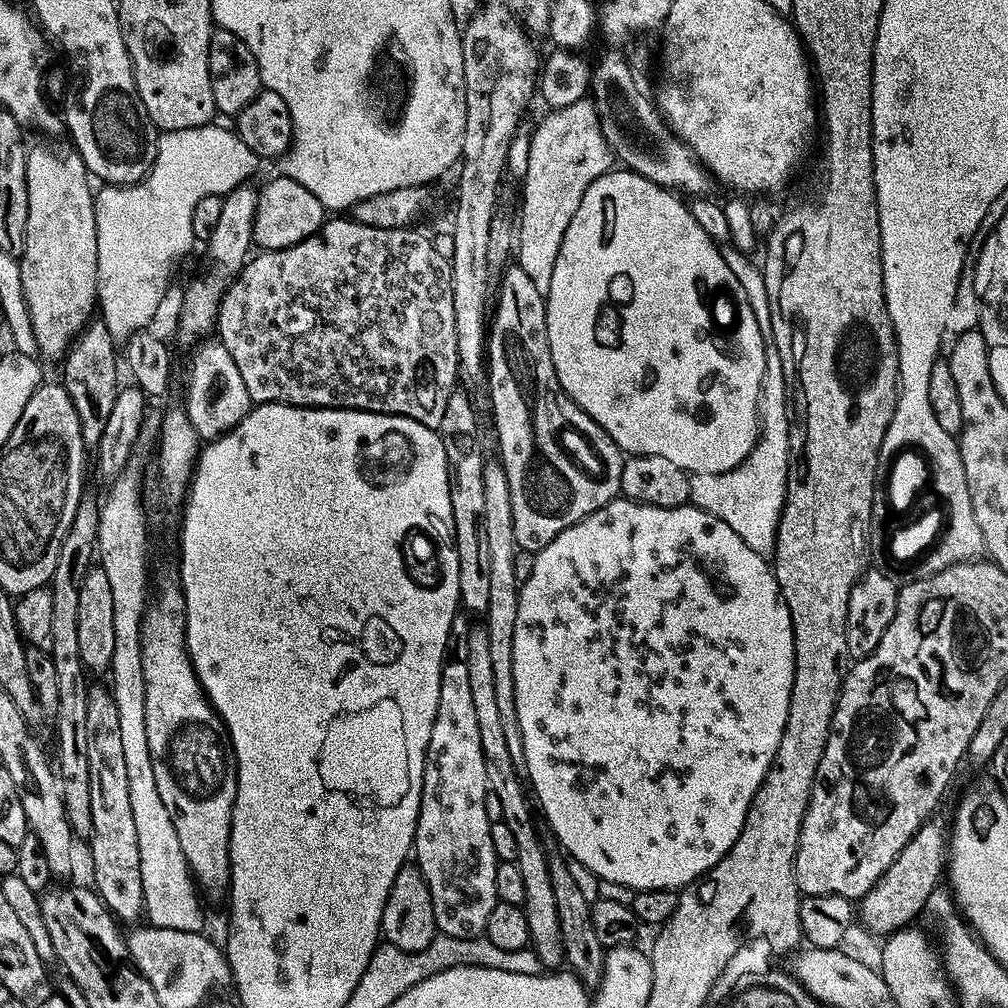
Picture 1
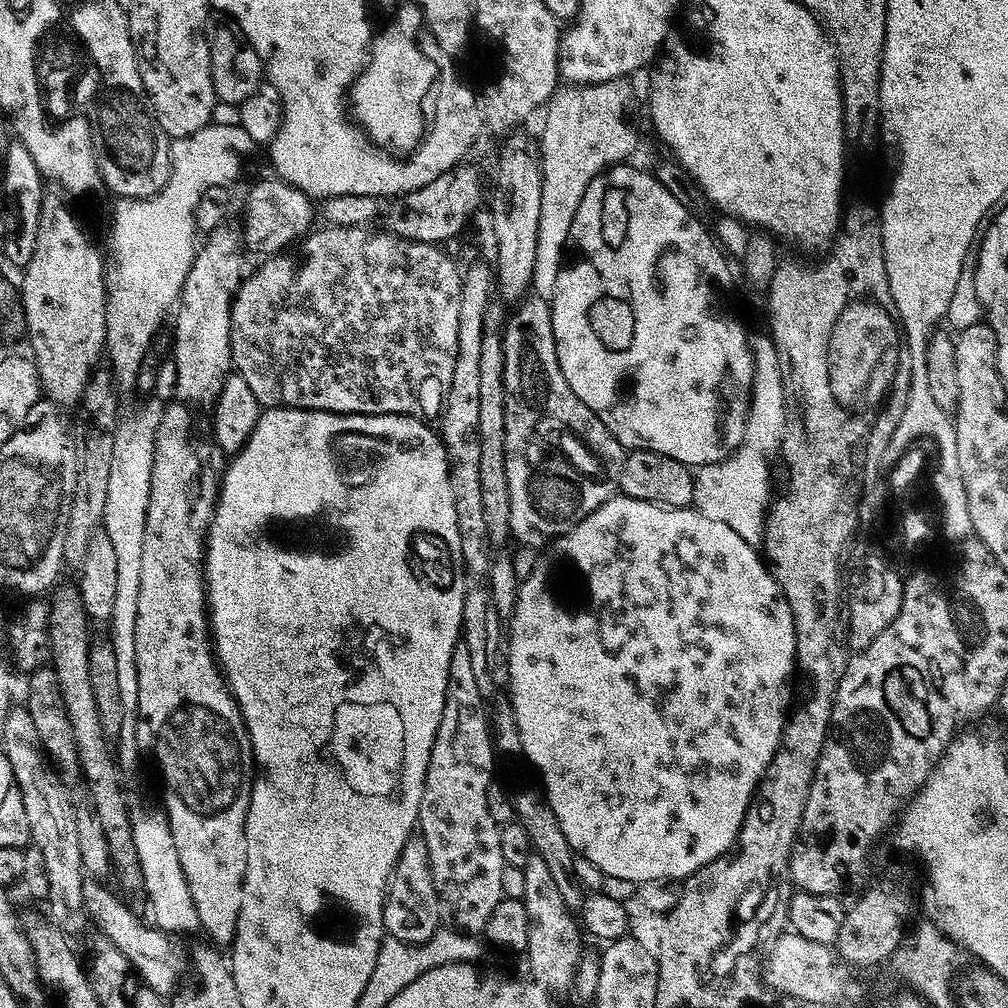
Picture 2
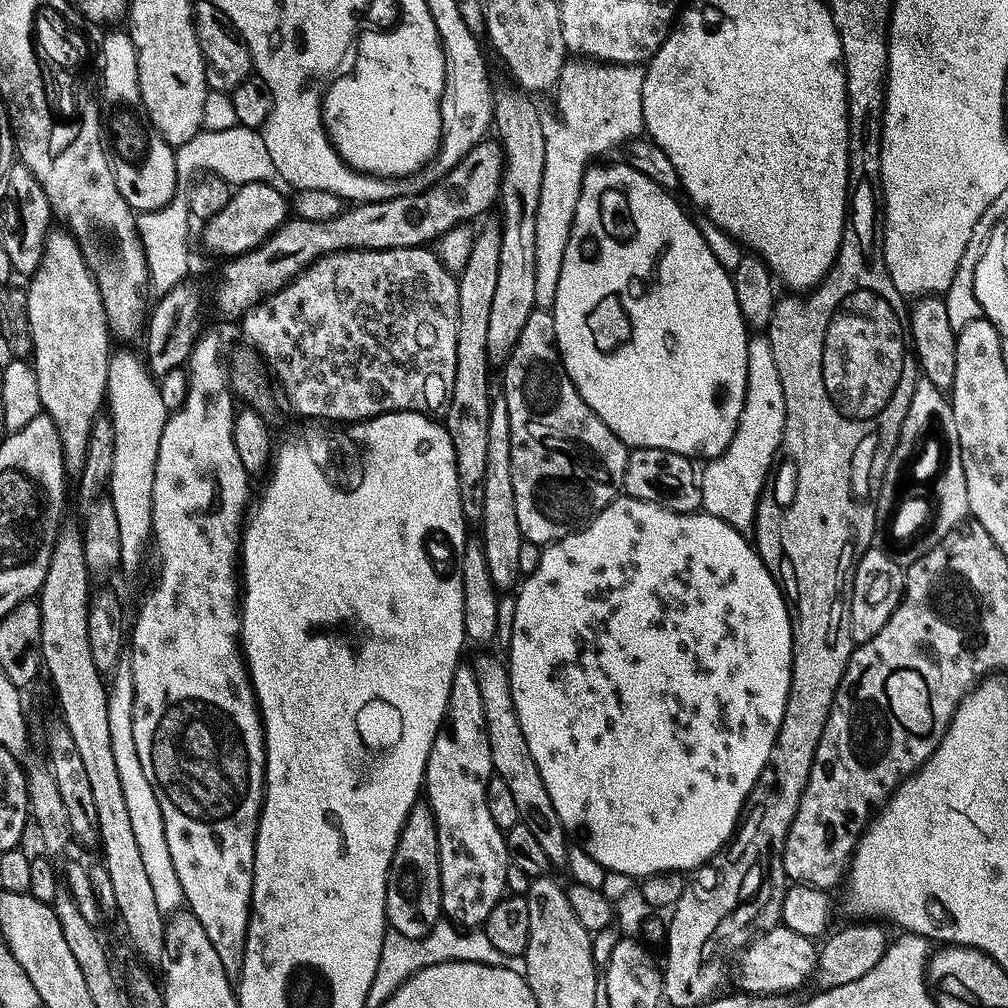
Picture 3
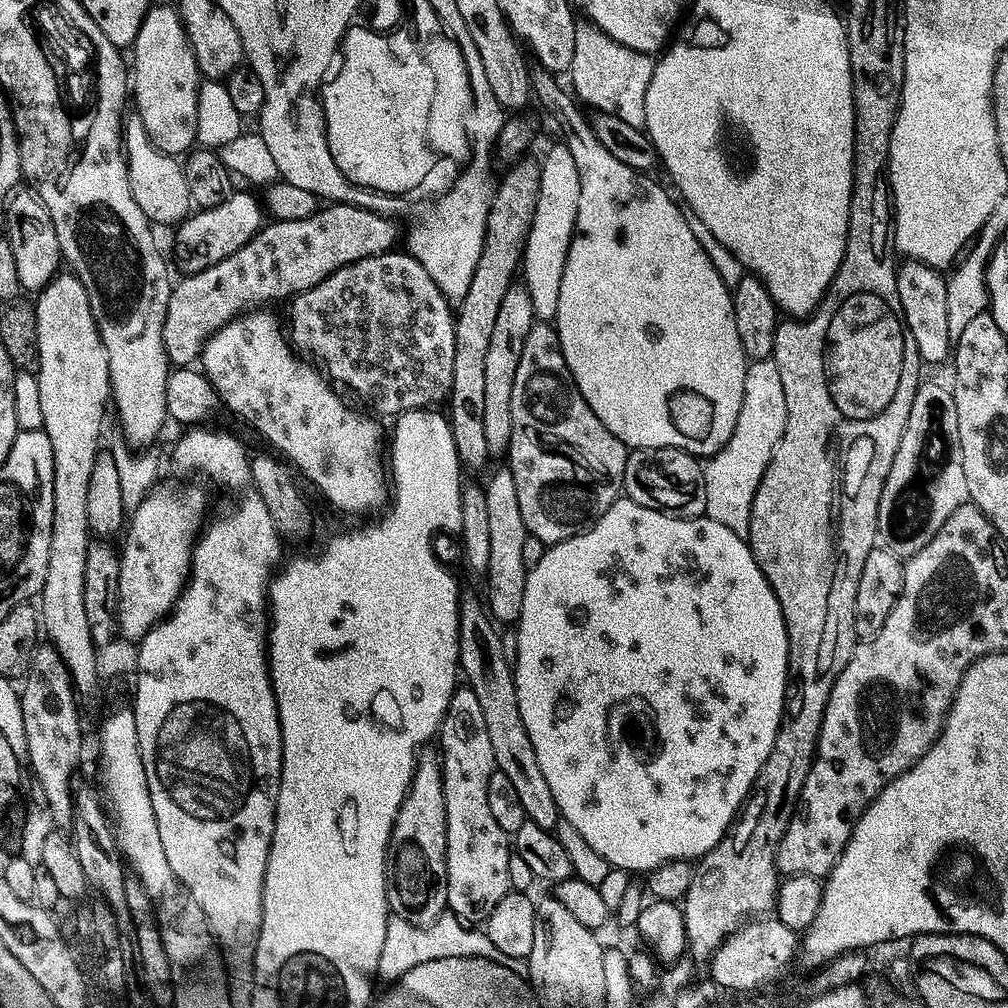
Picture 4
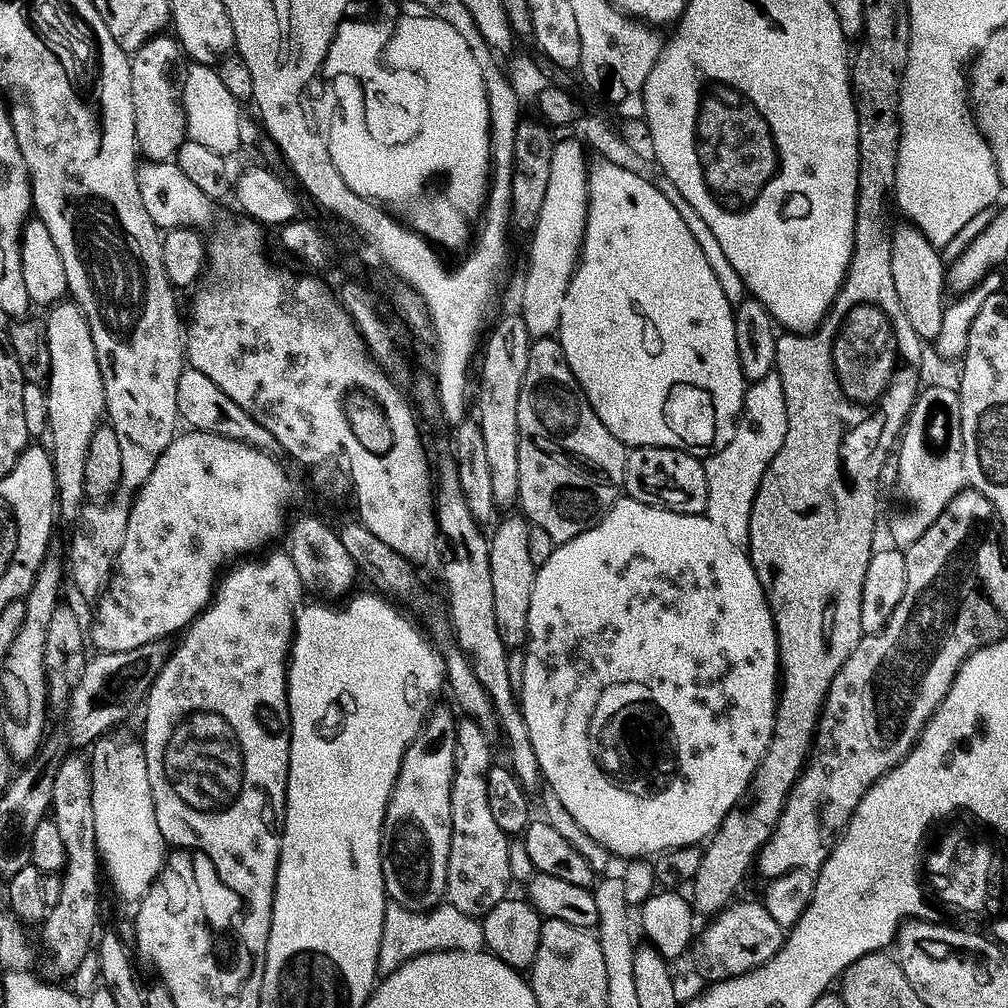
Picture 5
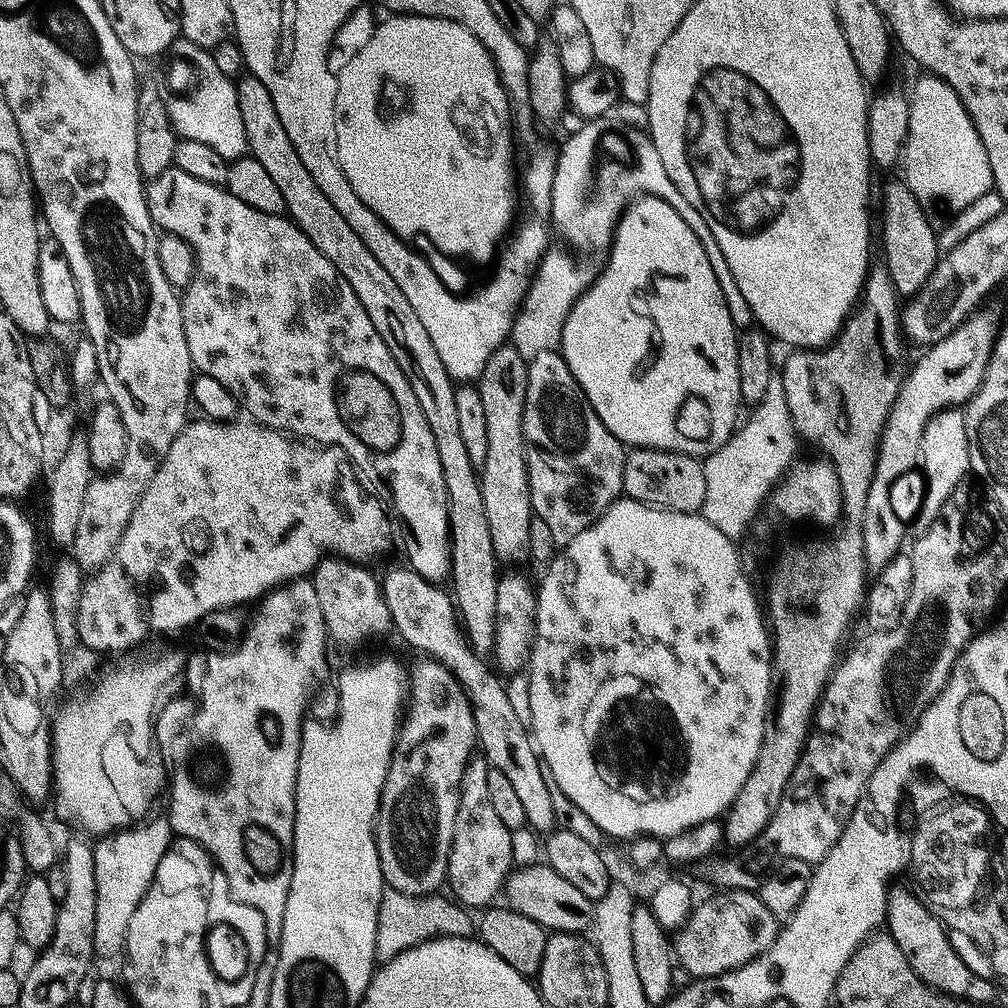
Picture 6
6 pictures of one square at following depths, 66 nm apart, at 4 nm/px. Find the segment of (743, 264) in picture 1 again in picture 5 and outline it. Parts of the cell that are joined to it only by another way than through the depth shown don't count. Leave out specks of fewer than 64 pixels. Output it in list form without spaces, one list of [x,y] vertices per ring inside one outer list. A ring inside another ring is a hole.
[[[773,370],[745,391],[744,410],[732,441],[721,452],[707,457],[704,469],[710,498],[706,515],[735,544],[747,545],[754,498],[770,462],[774,462],[778,450],[782,450],[782,442],[786,442],[787,429],[786,390],[782,390],[779,372]]]

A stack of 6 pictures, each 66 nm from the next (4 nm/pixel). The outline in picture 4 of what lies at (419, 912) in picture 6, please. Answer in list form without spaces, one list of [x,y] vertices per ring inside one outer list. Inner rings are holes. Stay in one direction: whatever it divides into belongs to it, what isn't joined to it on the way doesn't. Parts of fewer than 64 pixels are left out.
[[[445,914],[425,928],[414,926],[402,918],[392,916],[386,926],[386,943],[382,945],[382,958],[378,962],[376,971],[379,983],[391,986],[398,983],[410,970],[418,970],[418,966],[426,966],[426,962],[442,962],[442,958],[474,958],[475,960],[489,960],[508,968],[516,976],[528,976],[528,961],[506,958],[494,942],[490,942],[487,931],[476,926],[469,926],[456,916]]]

